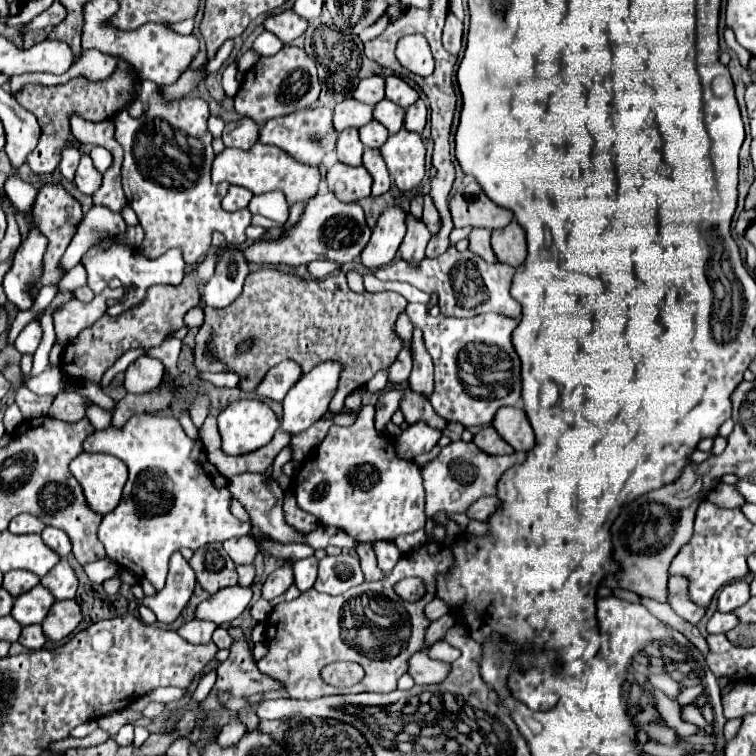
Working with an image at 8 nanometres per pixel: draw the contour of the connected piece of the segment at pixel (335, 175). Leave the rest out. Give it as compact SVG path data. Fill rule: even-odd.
M334 164L326 174L326 184L336 198L342 202L358 202L362 198L370 196L372 176L362 166L346 166L346 164Z

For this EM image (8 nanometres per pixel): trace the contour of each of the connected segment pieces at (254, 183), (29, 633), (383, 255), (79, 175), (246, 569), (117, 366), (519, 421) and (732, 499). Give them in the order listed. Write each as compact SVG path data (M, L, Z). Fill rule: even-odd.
M254 144L250 150L238 150L238 148L226 148L214 158L212 164L212 182L228 182L234 186L244 186L252 190L254 194L264 194L270 190L284 192L288 204L304 202L312 198L318 192L320 184L320 170L312 168L308 164L296 162L292 156L288 156L284 150L268 144Z
M40 624L24 626L18 642L20 642L24 648L30 648L30 650L32 650L32 648L42 648L44 642L46 642L46 636L44 636L44 632L42 632L42 626L40 626Z
M386 208L372 230L372 238L362 252L362 264L368 270L378 270L390 264L406 234L406 214L402 208Z
M82 156L80 160L80 166L76 170L76 178L74 178L74 184L80 192L92 196L100 186L102 186L102 174L94 168L92 164L92 158L90 156Z
M246 564L246 566L238 566L238 584L242 586L250 586L254 582L254 576L256 576L256 570L252 564Z
M130 350L130 352L126 352L126 354L122 354L108 370L106 370L106 374L104 374L104 380L100 382L100 388L106 388L110 382L112 382L112 378L118 374L118 372L124 372L130 364L132 364L132 360L136 360L138 356L142 356L144 354L144 350Z
M512 406L500 408L494 414L492 426L508 444L514 446L514 450L526 452L528 448L534 446L534 432L522 408L512 408Z
M718 482L712 490L710 490L710 496L706 498L710 502L714 502L716 506L720 508L740 508L746 504L744 496L738 492L738 488L734 484L724 484L724 482Z

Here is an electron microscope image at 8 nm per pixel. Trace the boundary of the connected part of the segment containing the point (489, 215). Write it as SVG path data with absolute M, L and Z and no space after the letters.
M476 182L464 186L462 192L458 192L452 198L450 214L456 228L472 226L472 228L496 230L508 226L514 220L514 214L494 204Z

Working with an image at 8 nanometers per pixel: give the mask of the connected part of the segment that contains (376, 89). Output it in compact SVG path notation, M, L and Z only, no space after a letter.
M370 76L360 80L358 88L354 90L354 98L370 106L378 104L384 98L384 76Z

